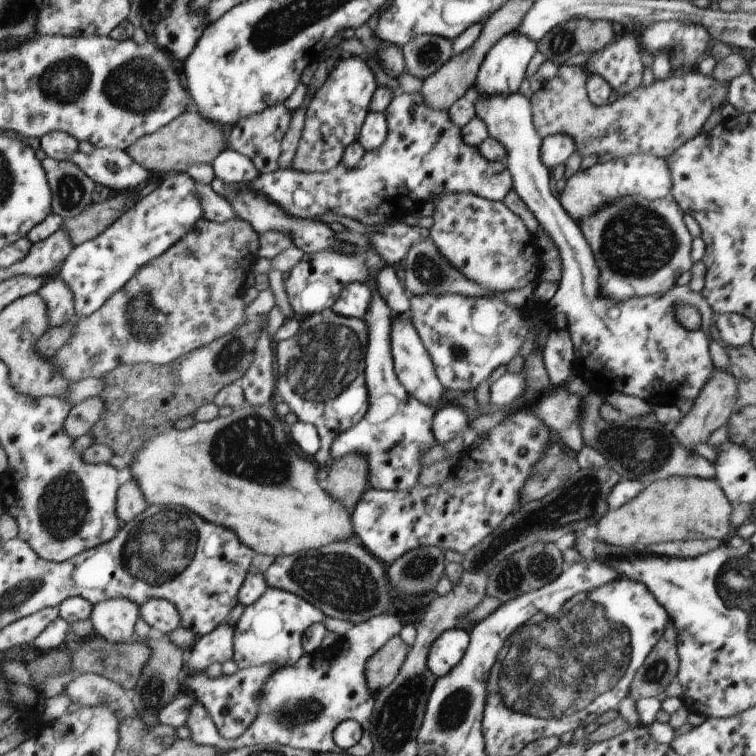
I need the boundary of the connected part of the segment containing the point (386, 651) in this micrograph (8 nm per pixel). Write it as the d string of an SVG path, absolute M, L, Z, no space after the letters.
M399 635L390 638L365 665L366 685L369 692L376 694L386 689L398 675L410 648L401 640Z

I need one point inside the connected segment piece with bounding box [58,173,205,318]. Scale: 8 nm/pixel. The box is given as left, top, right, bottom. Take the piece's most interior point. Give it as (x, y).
(95, 271)

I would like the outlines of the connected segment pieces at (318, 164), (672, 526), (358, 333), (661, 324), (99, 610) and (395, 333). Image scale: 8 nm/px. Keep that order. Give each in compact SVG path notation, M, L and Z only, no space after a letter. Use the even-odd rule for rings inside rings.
M350 55L352 58L340 62L313 96L307 110L307 120L303 128L291 169L314 173L328 171L341 164L344 150L358 141L359 133L369 114L369 105L377 90L374 72L364 58Z
M674 476L652 482L627 504L608 510L592 532L606 545L628 549L668 541L727 541L734 531L729 523L734 507L716 480Z
M331 309L300 319L299 332L290 339L275 343L276 370L275 392L271 403L286 403L298 421L309 423L316 428L320 438L320 449L312 457L318 468L332 464L330 448L334 438L363 420L370 410L369 389L365 378L365 355L369 342L367 323L363 319L344 317Z
M474 93L470 96L476 96L475 100L475 110L477 113L477 117L479 117L484 124L486 124L489 137L494 138L497 142L502 144L502 147L505 149L505 166L507 170L510 172L510 175L513 179L513 189L516 191L518 196L526 203L526 206L532 211L536 220L538 220L540 224L540 228L545 230L546 233L552 238L552 241L557 245L559 251L560 260L564 260L563 266L564 270L562 270L562 279L560 282L560 288L558 288L558 292L554 294L554 298L552 298L552 310L558 314L558 312L562 312L562 314L566 314L566 322L568 322L568 332L570 332L570 336L572 336L572 342L574 342L574 352L576 352L576 358L574 358L574 366L576 366L576 370L578 370L578 374L582 376L582 380L590 386L590 388L596 388L598 392L606 392L606 394L610 394L610 392L624 392L624 394L630 394L630 396L638 396L638 398L642 398L642 400L646 400L646 402L658 402L658 378L660 378L660 402L662 404L670 404L675 405L676 399L687 398L688 400L696 400L700 395L700 392L705 388L705 385L710 381L710 378L714 375L715 367L711 360L711 327L715 325L716 322L716 314L712 311L712 308L708 305L706 299L704 299L700 293L693 292L688 285L678 285L676 284L673 288L670 288L668 292L663 293L662 295L647 295L646 297L633 297L625 302L616 303L615 301L608 300L607 297L602 297L599 294L599 284L596 284L596 280L599 280L598 268L596 268L596 262L594 262L594 256L592 256L592 250L590 246L588 246L588 242L586 242L586 238L584 238L581 229L579 228L578 222L574 221L562 207L562 204L558 199L554 198L554 194L552 194L552 188L550 188L550 172L546 169L546 166L542 163L541 160L541 145L543 139L536 133L533 124L533 113L531 108L530 100L526 99L522 94L515 93L511 96L506 97L485 97L484 99L478 99L477 95ZM685 310L696 310L698 314L700 314L700 322L701 328L695 329L694 331L690 330L688 326L687 320L676 318L677 313L683 313Z
M128 597L103 601L91 609L93 632L111 643L126 643L135 636L139 613L140 606Z
M392 314L391 350L398 381L405 387L405 390L425 406L434 410L442 409L448 403L445 397L446 388L438 379L429 351L425 348L407 314Z

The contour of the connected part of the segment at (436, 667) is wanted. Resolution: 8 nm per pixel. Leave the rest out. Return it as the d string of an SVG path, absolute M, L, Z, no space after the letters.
M449 629L436 638L427 657L428 669L437 678L446 676L464 657L470 645L470 636L464 630Z

